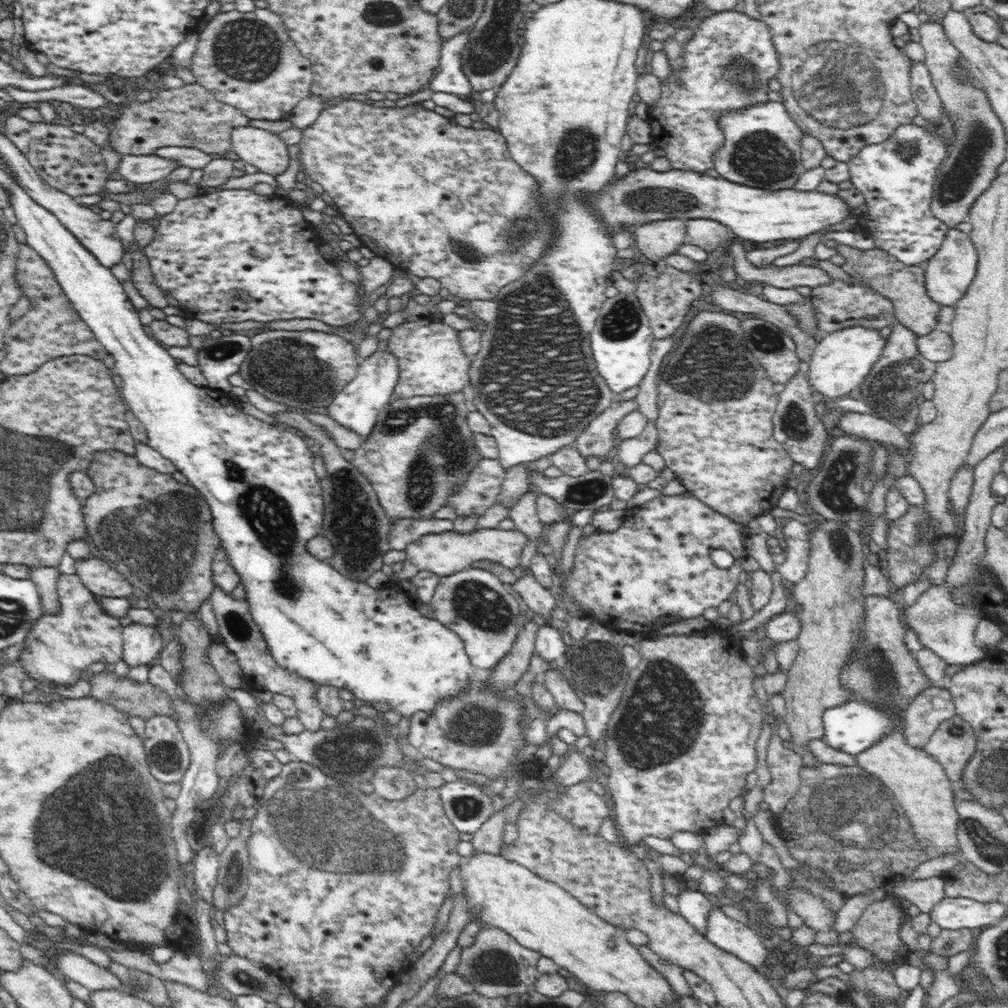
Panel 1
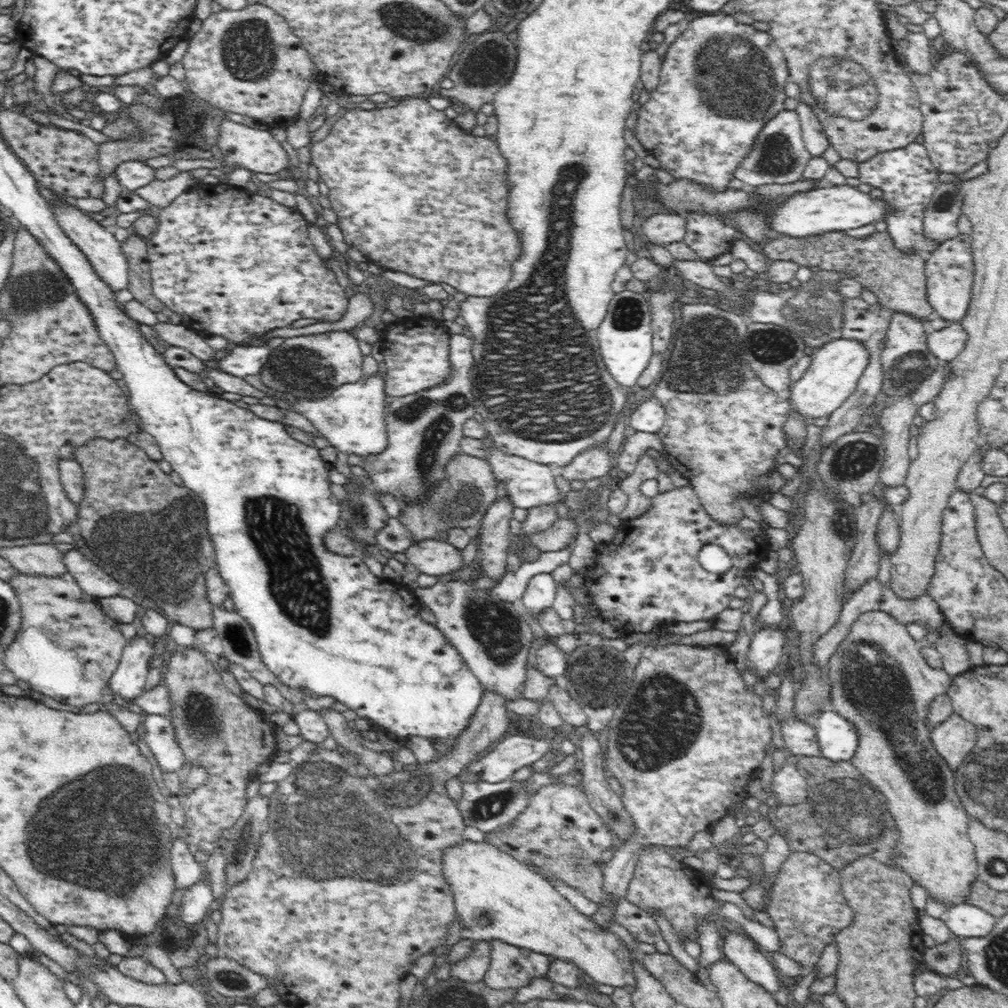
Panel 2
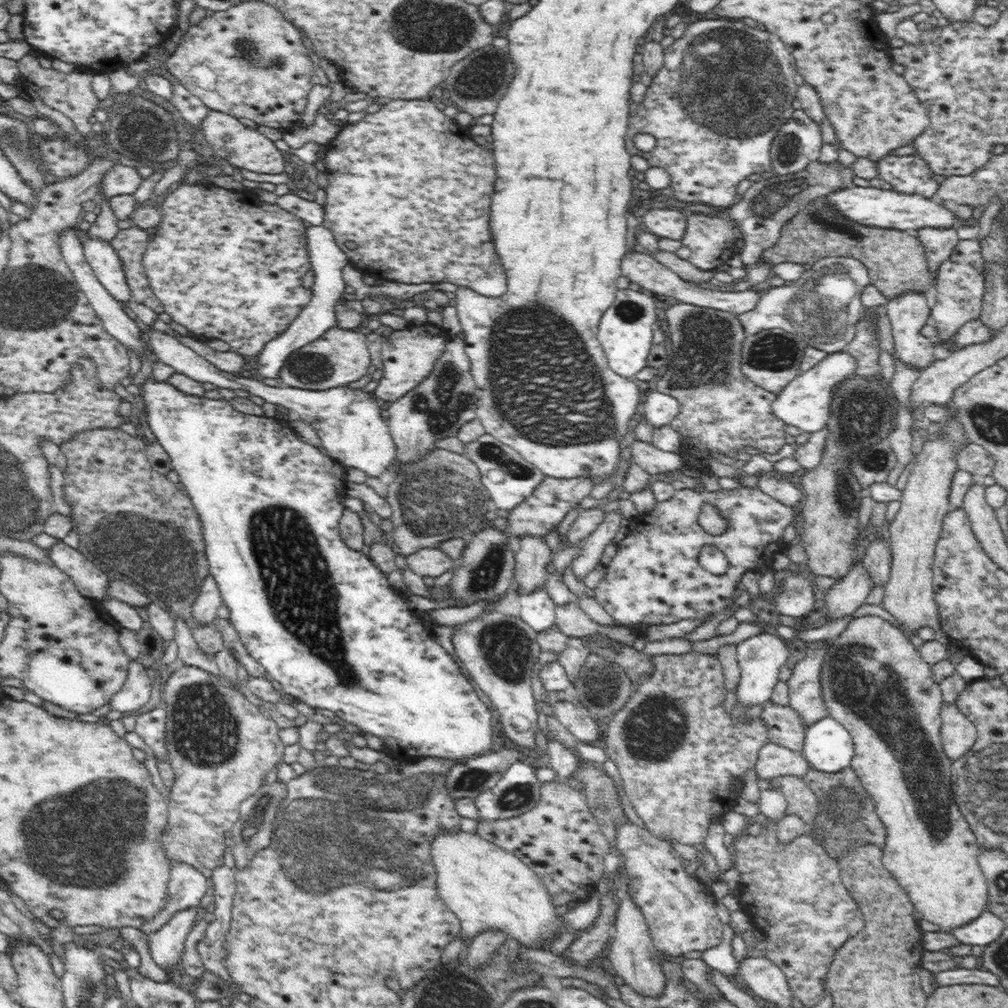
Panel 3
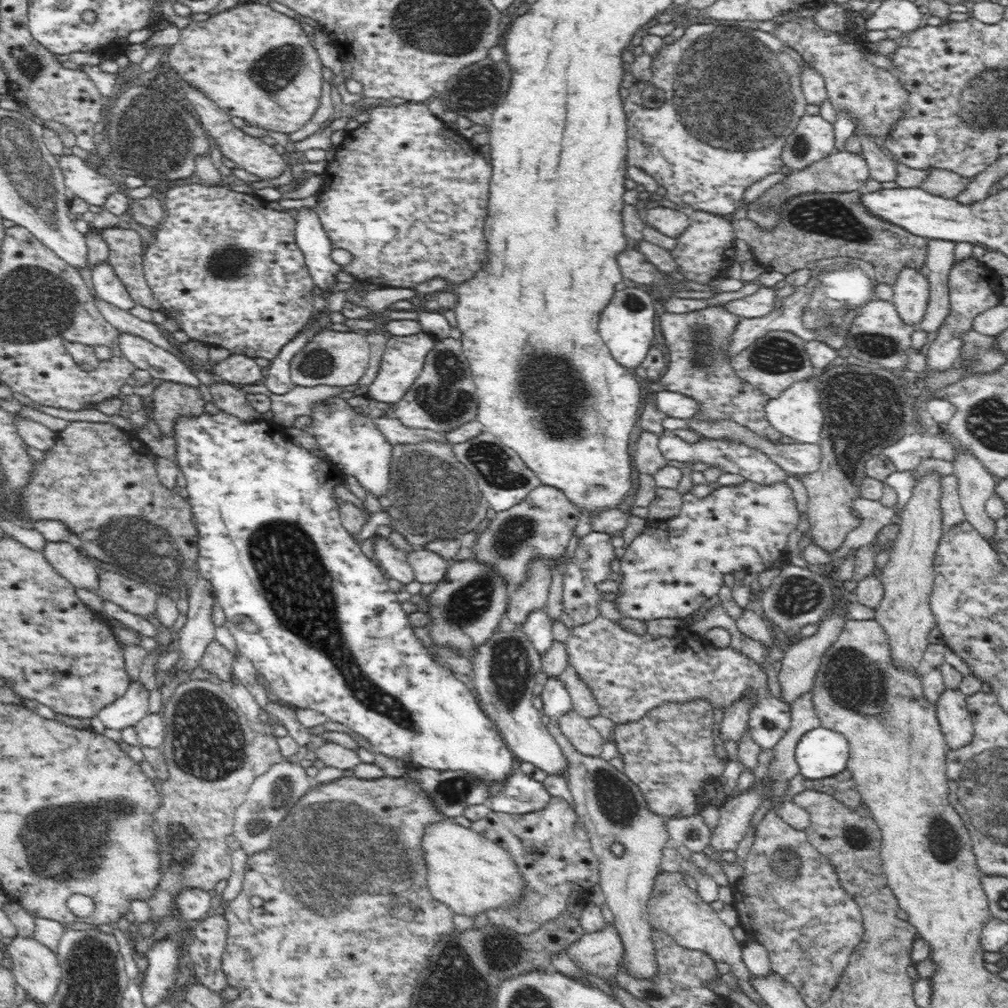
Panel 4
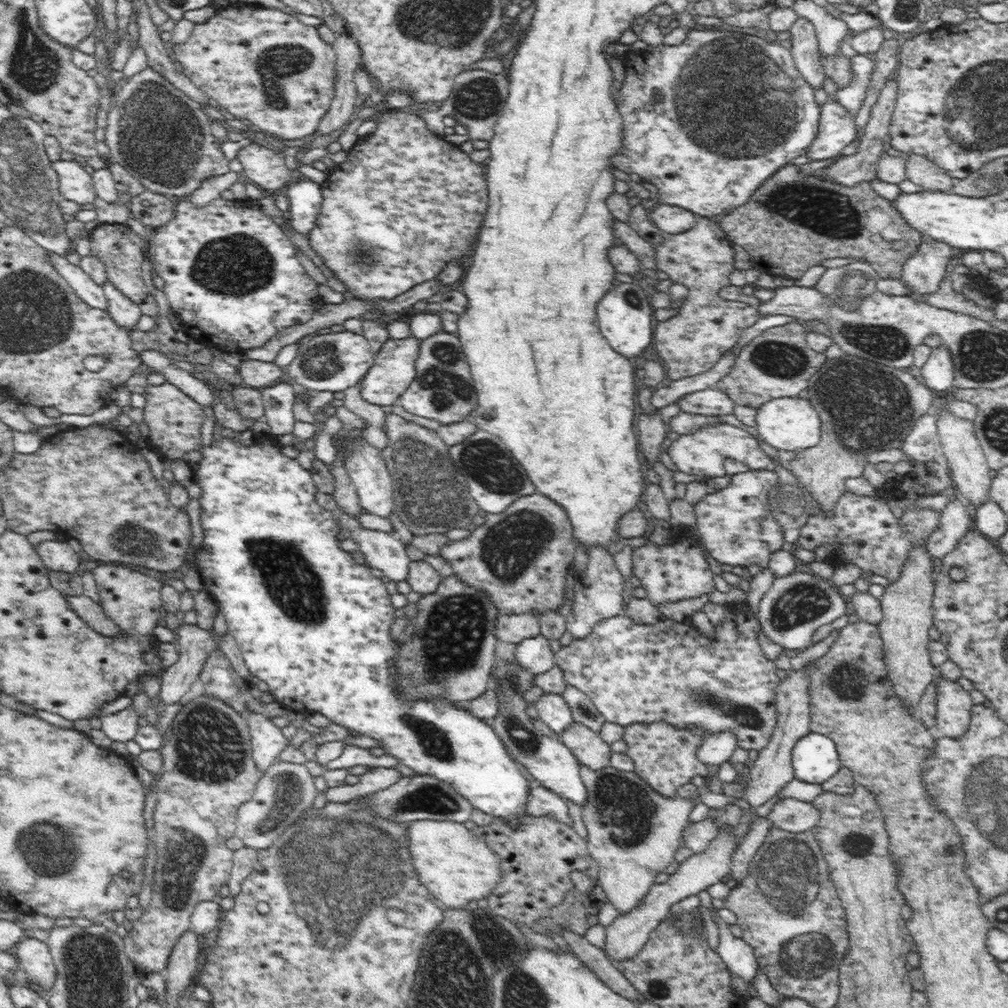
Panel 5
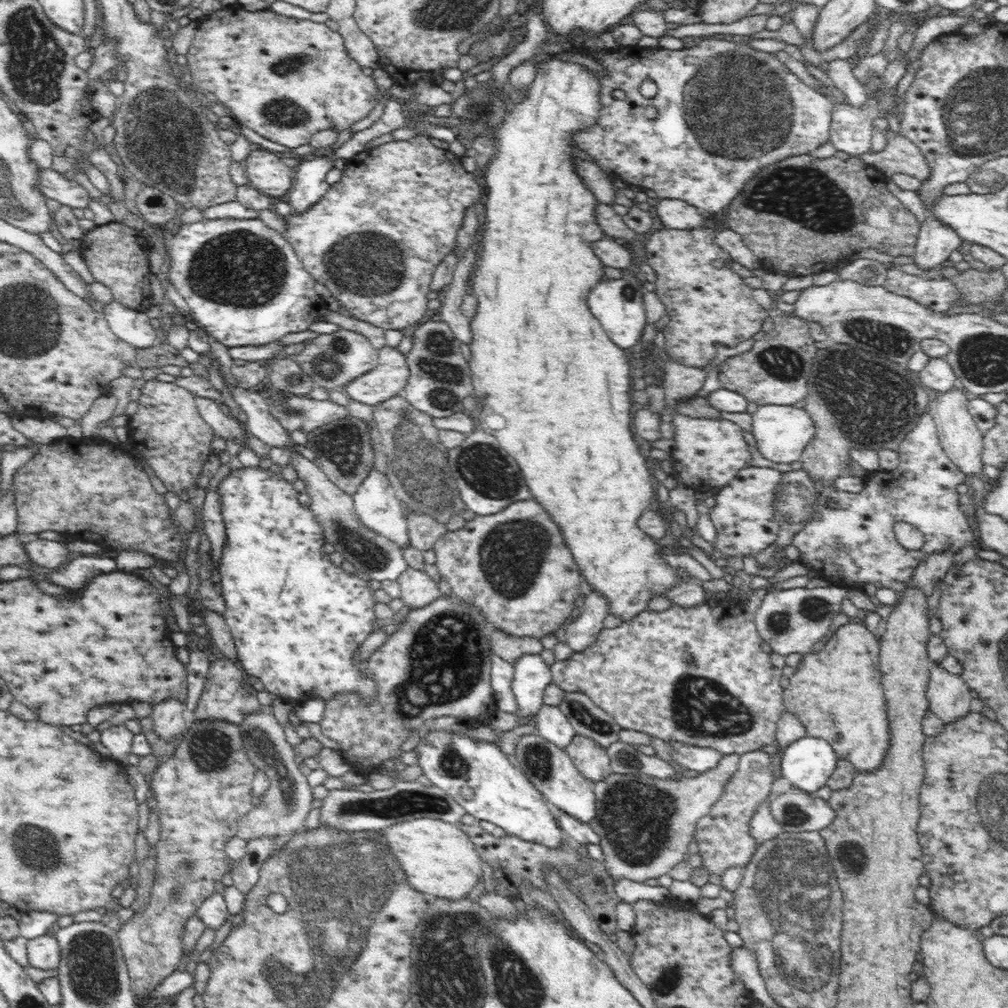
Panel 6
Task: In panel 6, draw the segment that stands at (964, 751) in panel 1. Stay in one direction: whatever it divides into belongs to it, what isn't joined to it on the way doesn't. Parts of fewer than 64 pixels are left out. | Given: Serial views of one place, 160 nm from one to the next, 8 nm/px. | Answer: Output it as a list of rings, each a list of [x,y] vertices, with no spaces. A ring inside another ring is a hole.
[[[932,661],[927,694],[929,710],[934,712],[944,724],[957,722],[971,712],[971,688],[961,675],[955,675]]]

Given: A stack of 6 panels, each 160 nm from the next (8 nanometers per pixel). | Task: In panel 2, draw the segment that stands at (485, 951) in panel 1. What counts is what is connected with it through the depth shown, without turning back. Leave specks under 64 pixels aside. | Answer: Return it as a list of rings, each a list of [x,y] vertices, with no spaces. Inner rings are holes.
[[[492,940],[490,945],[492,960],[483,979],[486,986],[500,991],[517,990],[528,986],[533,979],[547,976],[548,956],[500,940]]]

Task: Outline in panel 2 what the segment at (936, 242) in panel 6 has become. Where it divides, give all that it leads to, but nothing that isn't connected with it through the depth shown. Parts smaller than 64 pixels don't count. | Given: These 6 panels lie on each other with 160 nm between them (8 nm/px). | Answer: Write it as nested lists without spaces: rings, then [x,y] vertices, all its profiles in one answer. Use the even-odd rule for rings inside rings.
[[[892,311],[892,318],[890,318],[887,337],[885,338],[886,344],[879,356],[884,371],[881,392],[884,392],[888,399],[897,399],[906,396],[906,394],[912,394],[924,378],[930,376],[938,366],[944,364],[929,351],[928,335],[924,331],[923,322],[924,320],[918,320],[911,314]]]

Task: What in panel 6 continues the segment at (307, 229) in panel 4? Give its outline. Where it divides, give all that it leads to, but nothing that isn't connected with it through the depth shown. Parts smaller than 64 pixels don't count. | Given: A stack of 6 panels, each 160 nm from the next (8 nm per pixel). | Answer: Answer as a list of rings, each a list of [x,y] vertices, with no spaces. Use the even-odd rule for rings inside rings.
[[[331,153],[308,157],[300,160],[296,172],[296,182],[286,192],[285,200],[289,201],[294,212],[302,214],[312,204],[318,202],[330,188],[326,181],[326,173],[335,167],[334,161],[330,161]]]

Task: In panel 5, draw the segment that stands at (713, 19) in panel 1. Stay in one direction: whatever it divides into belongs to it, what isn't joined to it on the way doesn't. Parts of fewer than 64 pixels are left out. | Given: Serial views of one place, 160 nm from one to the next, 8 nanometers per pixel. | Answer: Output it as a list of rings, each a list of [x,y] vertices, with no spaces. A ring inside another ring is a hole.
[[[694,28],[687,33],[686,40],[680,45],[660,45],[652,51],[635,51],[622,56],[627,67],[622,88],[614,94],[618,110],[622,117],[622,146],[611,157],[616,172],[628,179],[637,177],[639,180],[651,182],[658,188],[656,199],[672,206],[685,208],[703,217],[721,216],[725,212],[738,208],[746,203],[756,188],[764,184],[774,172],[786,166],[790,160],[802,156],[810,143],[818,134],[821,106],[816,104],[814,90],[799,74],[791,56],[791,49],[766,41],[762,36],[750,36],[750,32],[738,32],[738,28]]]

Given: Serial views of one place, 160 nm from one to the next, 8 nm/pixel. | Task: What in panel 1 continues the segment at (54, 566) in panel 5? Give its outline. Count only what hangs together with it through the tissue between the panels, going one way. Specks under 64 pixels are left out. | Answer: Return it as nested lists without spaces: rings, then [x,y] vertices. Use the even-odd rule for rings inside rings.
[[[90,556],[76,561],[75,567],[75,574],[96,597],[126,598],[132,594],[133,586],[102,559]]]

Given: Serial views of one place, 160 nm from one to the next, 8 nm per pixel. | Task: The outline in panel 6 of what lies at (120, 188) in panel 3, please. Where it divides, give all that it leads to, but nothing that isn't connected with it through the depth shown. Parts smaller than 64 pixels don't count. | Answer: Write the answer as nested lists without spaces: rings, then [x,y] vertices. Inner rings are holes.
[[[52,167],[42,169],[42,174],[38,176],[38,190],[46,198],[52,198],[72,208],[84,209],[92,199],[74,178],[68,179],[64,173],[56,172]]]

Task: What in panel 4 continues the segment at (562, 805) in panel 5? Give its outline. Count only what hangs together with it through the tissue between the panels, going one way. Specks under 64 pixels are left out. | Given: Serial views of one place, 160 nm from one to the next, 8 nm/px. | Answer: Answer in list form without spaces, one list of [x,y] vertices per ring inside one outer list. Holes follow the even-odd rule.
[[[515,769],[488,798],[487,805],[494,812],[506,814],[526,814],[546,808],[551,795],[544,785]]]

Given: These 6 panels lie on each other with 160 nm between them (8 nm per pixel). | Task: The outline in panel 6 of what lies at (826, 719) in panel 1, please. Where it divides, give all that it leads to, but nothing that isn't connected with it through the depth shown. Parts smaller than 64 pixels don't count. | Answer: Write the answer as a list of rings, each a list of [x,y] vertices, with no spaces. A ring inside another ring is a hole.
[[[807,735],[784,748],[780,772],[794,787],[811,793],[827,784],[837,760],[826,739]]]

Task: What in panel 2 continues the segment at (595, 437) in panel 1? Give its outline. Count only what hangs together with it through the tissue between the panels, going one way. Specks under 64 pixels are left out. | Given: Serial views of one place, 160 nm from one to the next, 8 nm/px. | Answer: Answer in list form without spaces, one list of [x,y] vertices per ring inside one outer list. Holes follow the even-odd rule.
[[[605,444],[590,448],[582,454],[578,454],[568,466],[565,466],[560,477],[566,481],[578,480],[587,482],[596,478],[606,476],[613,466],[613,460],[610,457],[609,450]]]

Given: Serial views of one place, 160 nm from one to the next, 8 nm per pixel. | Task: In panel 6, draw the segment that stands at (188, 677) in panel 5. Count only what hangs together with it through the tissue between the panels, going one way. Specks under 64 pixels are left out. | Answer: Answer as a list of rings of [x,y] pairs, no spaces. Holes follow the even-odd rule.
[[[164,699],[153,706],[153,730],[165,740],[180,738],[188,728],[183,712],[187,706],[178,699]]]

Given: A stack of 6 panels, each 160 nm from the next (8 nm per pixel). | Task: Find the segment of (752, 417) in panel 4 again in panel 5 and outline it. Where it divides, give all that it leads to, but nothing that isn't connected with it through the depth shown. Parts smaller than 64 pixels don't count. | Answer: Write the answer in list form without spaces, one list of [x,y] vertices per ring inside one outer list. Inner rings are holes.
[[[697,215],[694,228],[676,235],[664,233],[663,243],[652,245],[656,253],[656,270],[666,272],[672,282],[684,284],[688,288],[688,294],[678,308],[678,314],[670,317],[667,321],[660,321],[659,324],[656,324],[653,335],[652,346],[655,348],[655,355],[664,364],[666,378],[670,378],[672,381],[696,376],[696,374],[710,370],[718,362],[718,359],[740,340],[742,331],[745,328],[750,328],[760,318],[757,308],[754,305],[748,305],[745,300],[728,301],[718,296],[718,291],[723,286],[731,285],[728,276],[735,265],[735,251],[720,225],[712,220],[715,218]]]

